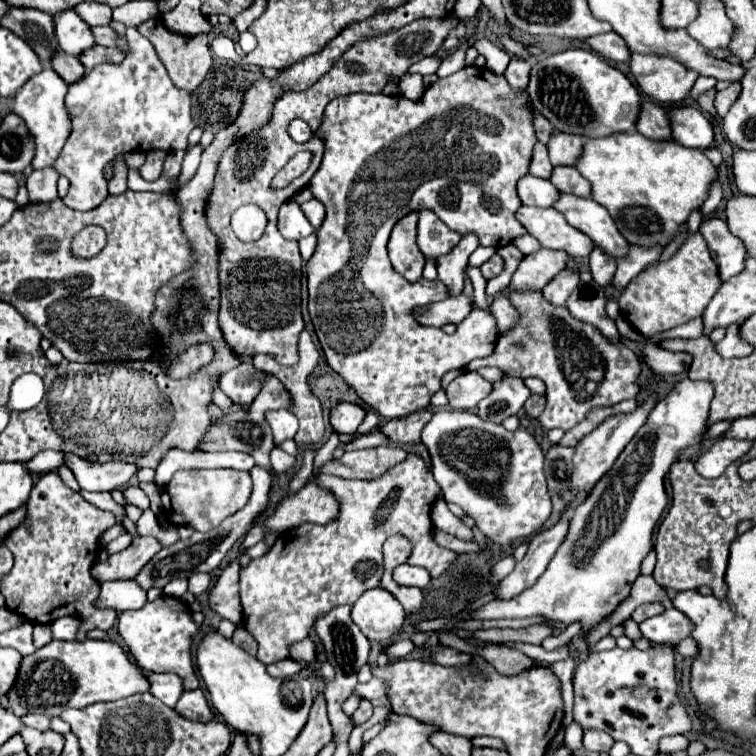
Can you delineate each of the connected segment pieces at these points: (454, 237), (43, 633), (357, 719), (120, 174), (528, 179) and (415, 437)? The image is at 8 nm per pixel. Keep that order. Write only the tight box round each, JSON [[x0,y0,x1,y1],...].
[[418,210,462,258],[34,624,52,648],[352,698,372,726],[108,158,128,194],[518,174,560,208],[380,410,430,444]]

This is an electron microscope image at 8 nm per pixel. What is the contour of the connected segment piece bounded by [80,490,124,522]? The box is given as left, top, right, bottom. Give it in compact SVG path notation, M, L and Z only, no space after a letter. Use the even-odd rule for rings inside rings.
M82 490L80 494L82 494L84 500L88 500L90 504L94 504L94 506L100 508L100 510L108 510L108 512L112 512L112 514L116 516L116 520L122 522L124 508L122 508L120 504L116 504L116 502L110 498L108 492L86 492L86 490Z

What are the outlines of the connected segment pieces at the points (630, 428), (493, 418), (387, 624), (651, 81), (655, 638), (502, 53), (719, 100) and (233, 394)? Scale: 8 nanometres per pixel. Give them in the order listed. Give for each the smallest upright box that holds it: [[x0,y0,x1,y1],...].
[[570,392,656,490],[478,376,532,424],[352,588,406,642],[630,54,700,106],[640,608,692,646],[474,38,511,75],[714,82,740,116],[220,362,262,404]]

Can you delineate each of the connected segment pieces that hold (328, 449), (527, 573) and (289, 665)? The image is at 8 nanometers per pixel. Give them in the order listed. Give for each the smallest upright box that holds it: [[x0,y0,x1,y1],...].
[[313,433,341,475],[496,518,570,600],[268,658,304,676]]

